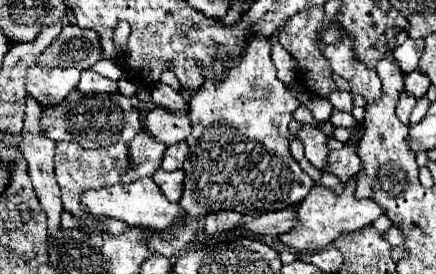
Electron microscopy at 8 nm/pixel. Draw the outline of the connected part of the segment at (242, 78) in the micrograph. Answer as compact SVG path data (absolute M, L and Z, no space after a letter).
M252 34L238 58L230 56L224 46L216 46L212 74L218 80L206 78L190 100L192 134L186 140L190 152L184 162L186 180L180 206L192 220L176 224L168 232L148 232L152 234L152 248L170 250L176 258L194 240L200 214L228 208L256 218L300 202L314 186L288 150L288 122L300 106L302 90L288 88L276 78L270 48L270 38L262 34Z

